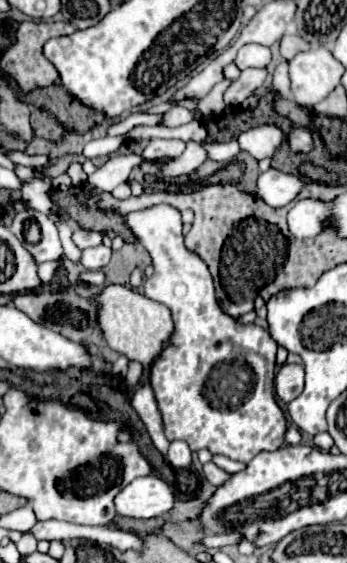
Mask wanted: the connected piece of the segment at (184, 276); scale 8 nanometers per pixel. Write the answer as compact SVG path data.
M158 204L142 212L126 214L126 224L134 232L136 240L150 252L154 274L144 280L144 296L152 298L172 312L174 336L172 346L166 348L152 364L152 390L156 394L158 408L164 418L164 432L170 442L184 440L192 452L208 448L212 454L228 456L230 460L250 462L260 452L278 450L284 444L286 418L274 398L274 372L276 372L276 348L272 336L256 326L244 326L240 320L228 318L216 302L212 276L200 256L192 254L184 246L180 212L172 206Z

